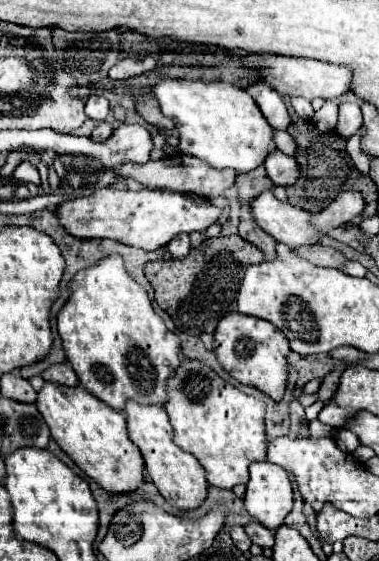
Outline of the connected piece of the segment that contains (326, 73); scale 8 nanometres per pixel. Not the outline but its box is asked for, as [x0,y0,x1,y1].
[246,53,354,99]

